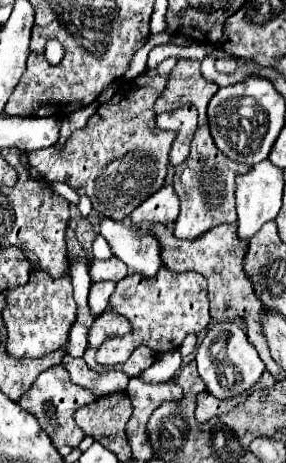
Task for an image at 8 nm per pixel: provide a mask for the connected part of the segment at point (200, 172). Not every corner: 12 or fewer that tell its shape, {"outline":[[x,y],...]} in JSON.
{"outline":[[192,147],[176,167],[174,235],[236,221],[236,177],[252,167]]}

